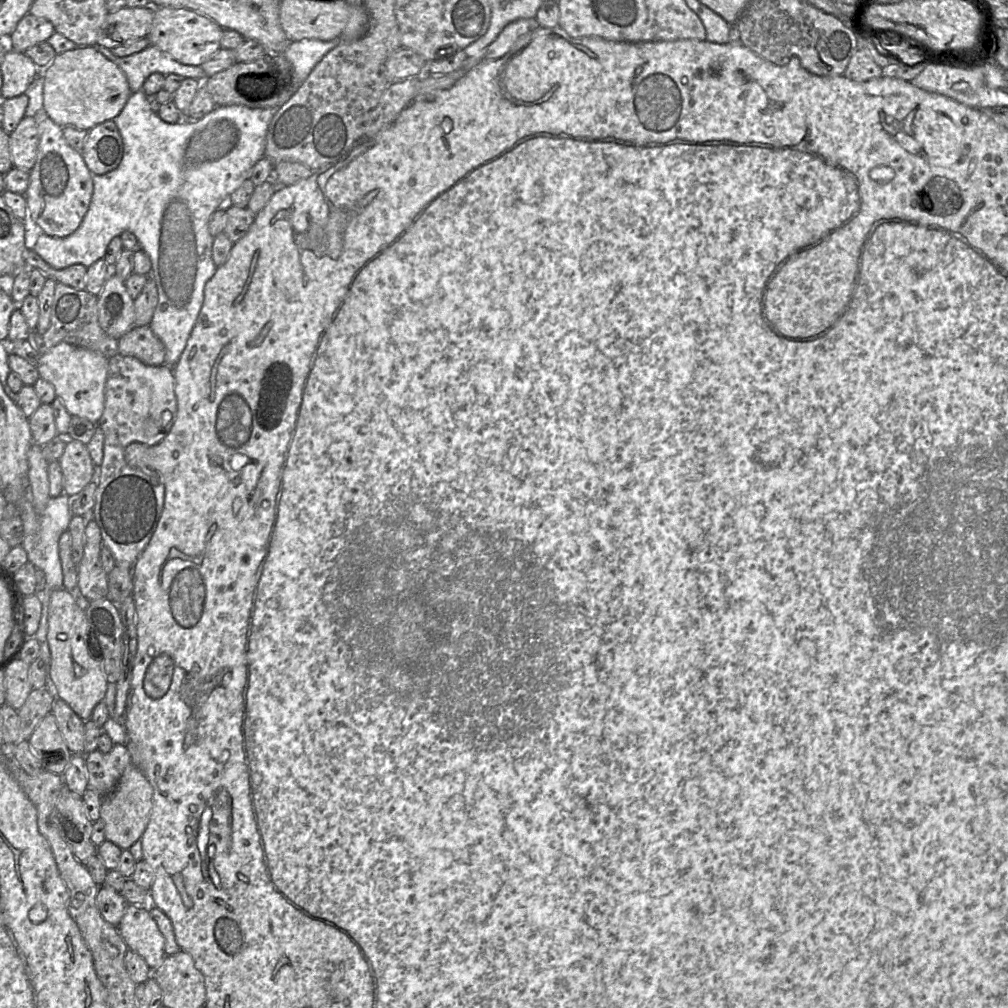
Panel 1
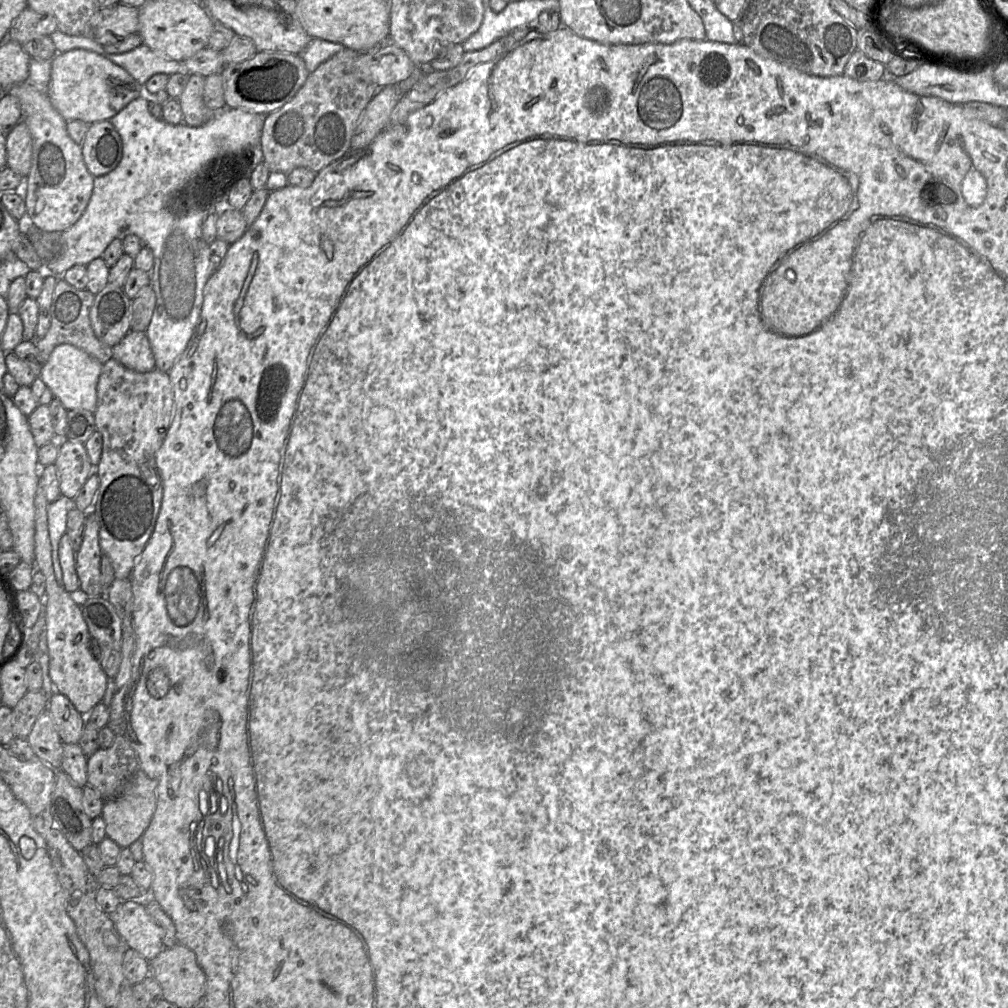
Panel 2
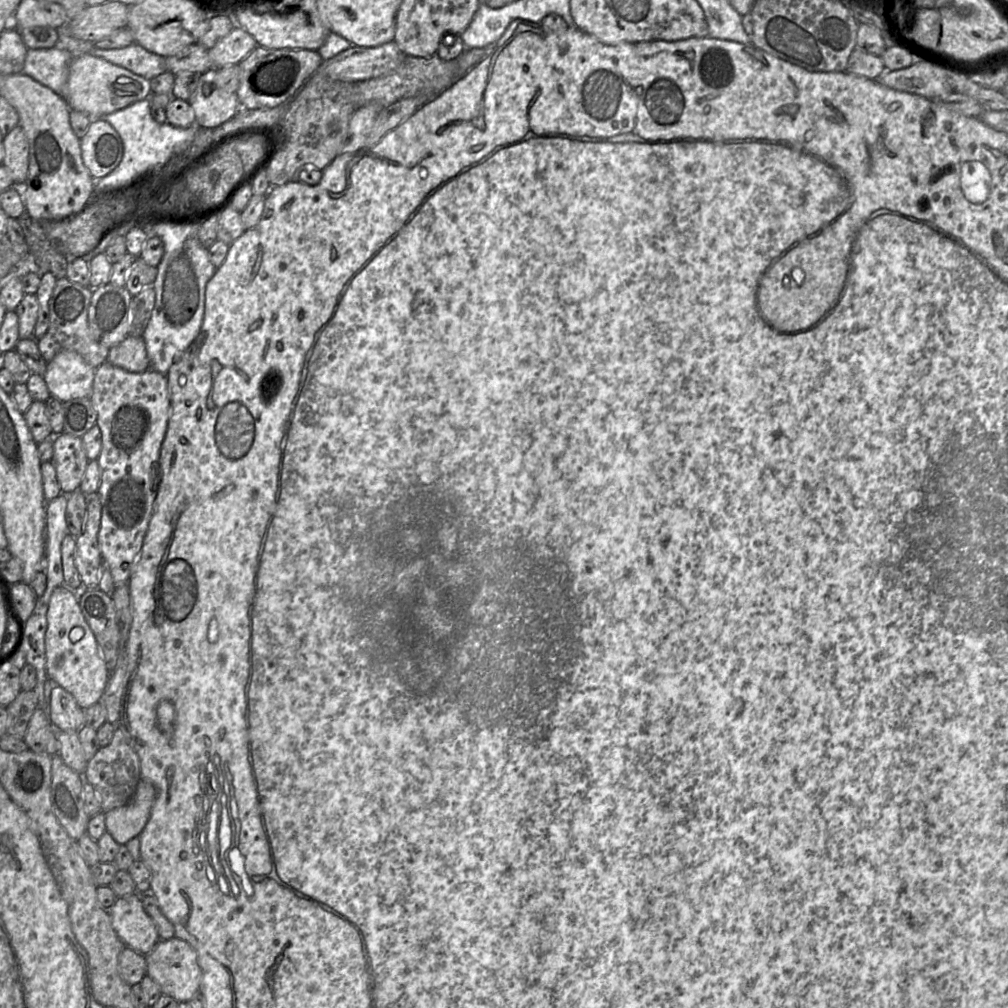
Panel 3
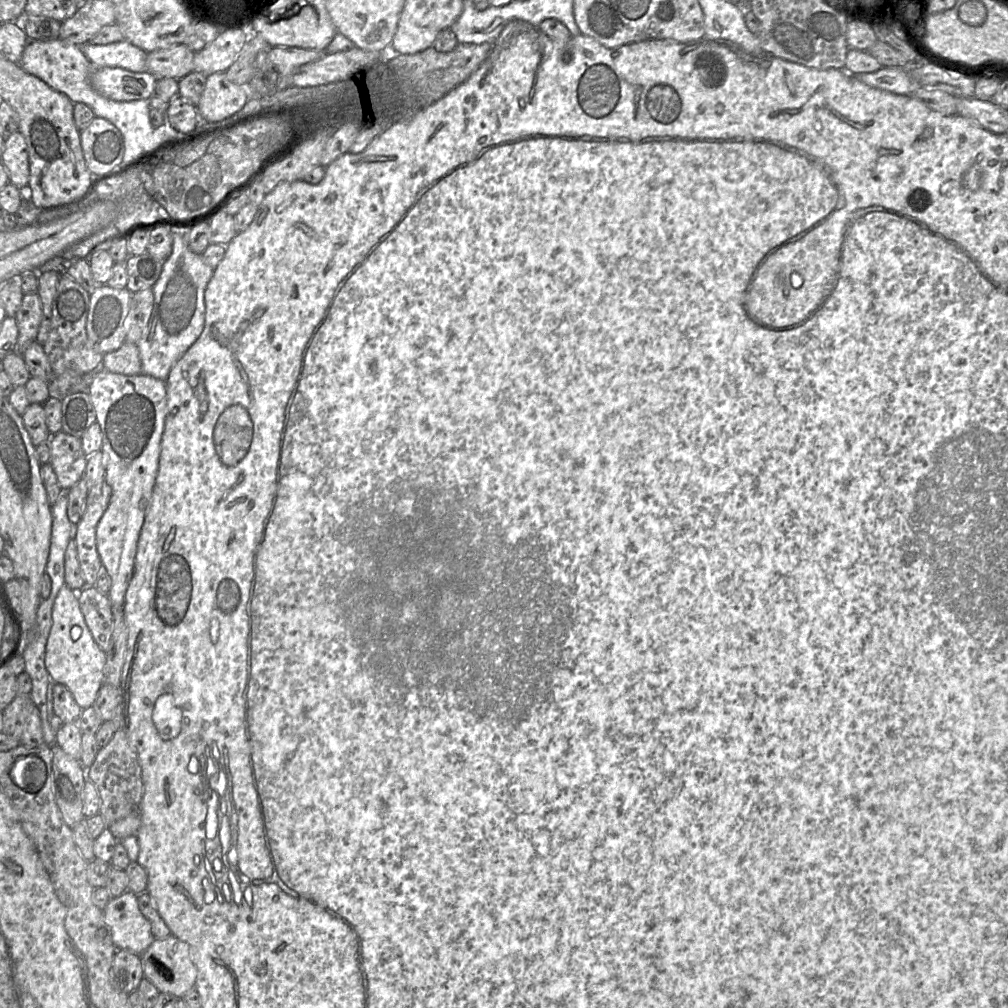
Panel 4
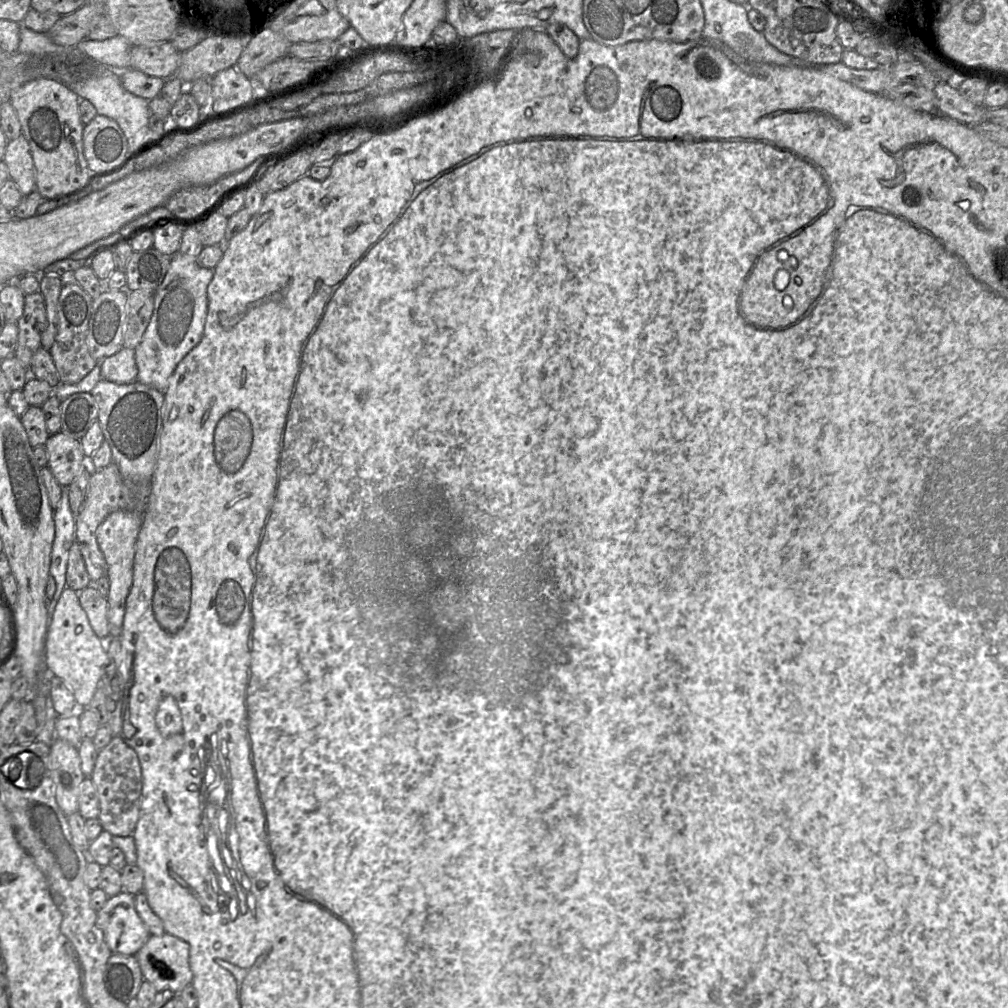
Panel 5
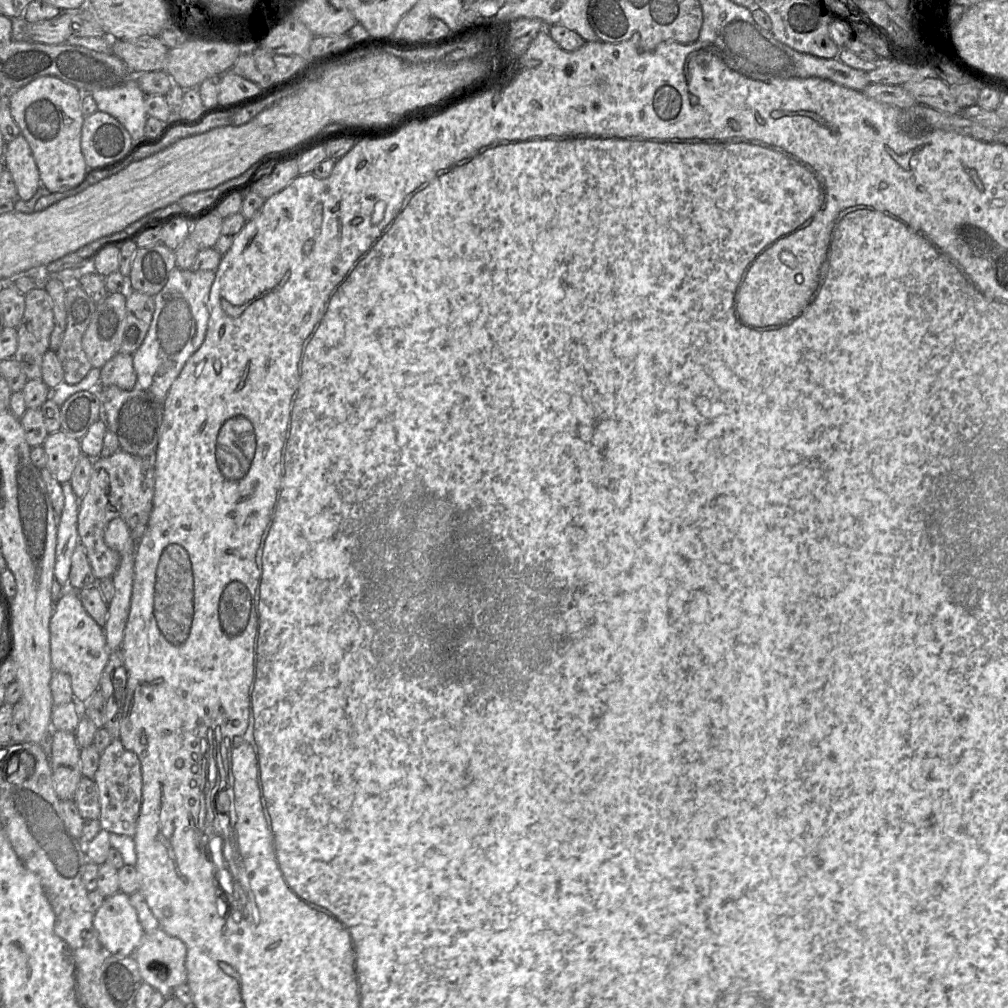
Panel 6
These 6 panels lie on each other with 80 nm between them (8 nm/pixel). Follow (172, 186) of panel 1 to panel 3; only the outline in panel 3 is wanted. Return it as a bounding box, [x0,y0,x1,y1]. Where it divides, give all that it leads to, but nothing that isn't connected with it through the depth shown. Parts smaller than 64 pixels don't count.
[88,43,289,374]

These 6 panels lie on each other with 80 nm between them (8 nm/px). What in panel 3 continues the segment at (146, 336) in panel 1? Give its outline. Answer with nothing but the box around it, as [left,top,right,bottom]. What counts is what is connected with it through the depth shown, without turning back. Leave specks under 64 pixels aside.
[106,335,150,372]

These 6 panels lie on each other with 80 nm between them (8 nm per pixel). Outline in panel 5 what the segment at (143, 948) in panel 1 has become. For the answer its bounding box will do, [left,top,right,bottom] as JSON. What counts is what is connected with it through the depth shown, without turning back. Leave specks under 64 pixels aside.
[97,891,150,956]

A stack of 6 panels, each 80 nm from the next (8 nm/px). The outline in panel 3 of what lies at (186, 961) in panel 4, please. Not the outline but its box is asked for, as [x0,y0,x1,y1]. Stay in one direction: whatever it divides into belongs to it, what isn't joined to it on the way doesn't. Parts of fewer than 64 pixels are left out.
[146,937,201,1002]

